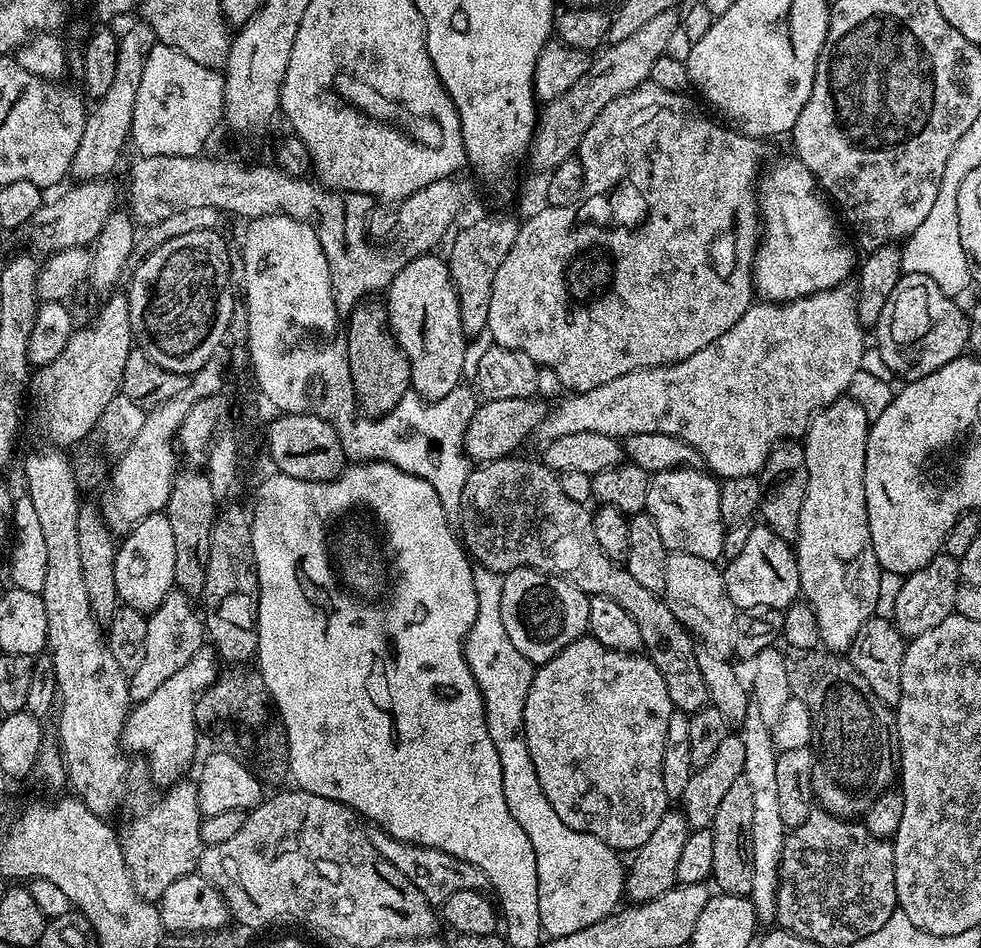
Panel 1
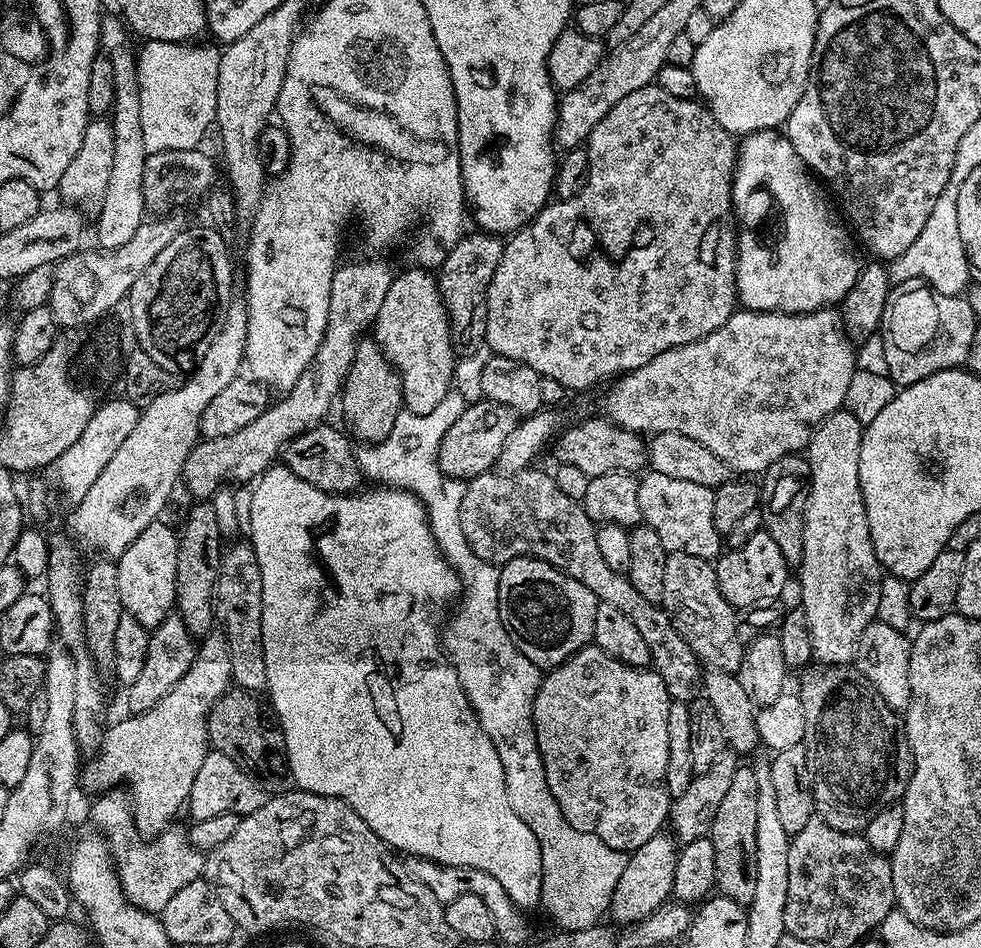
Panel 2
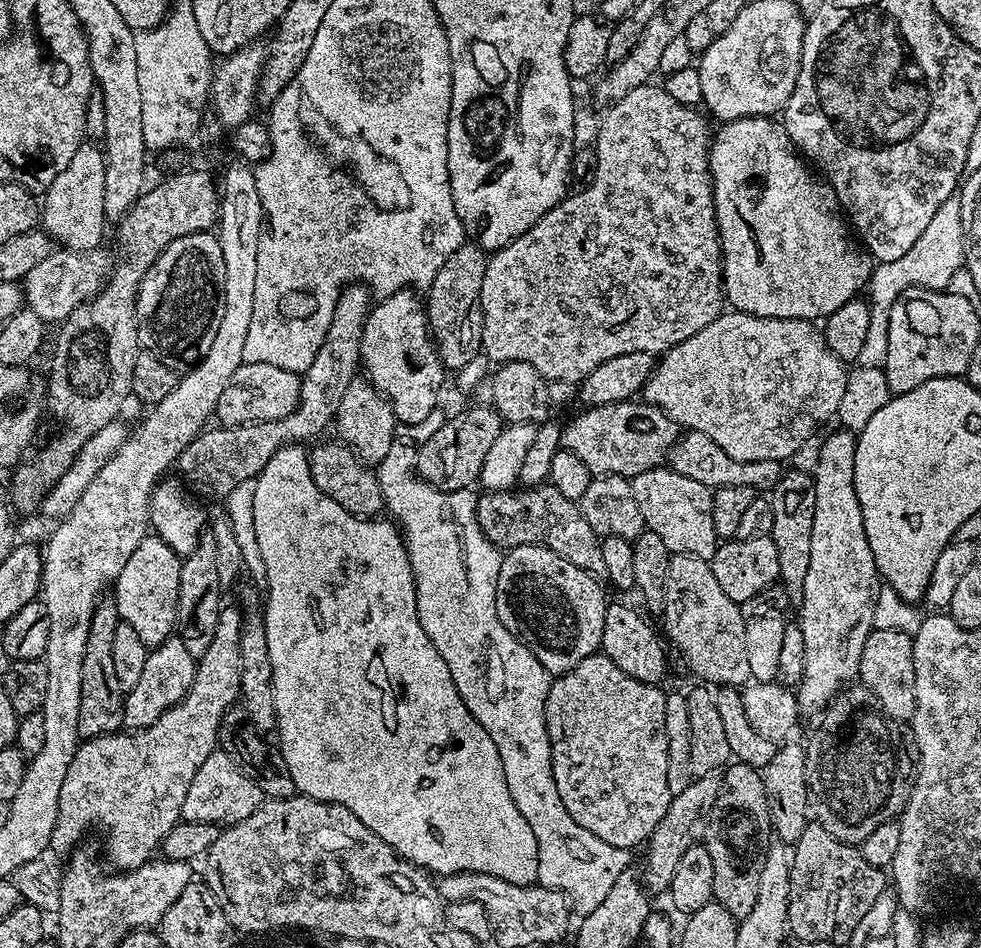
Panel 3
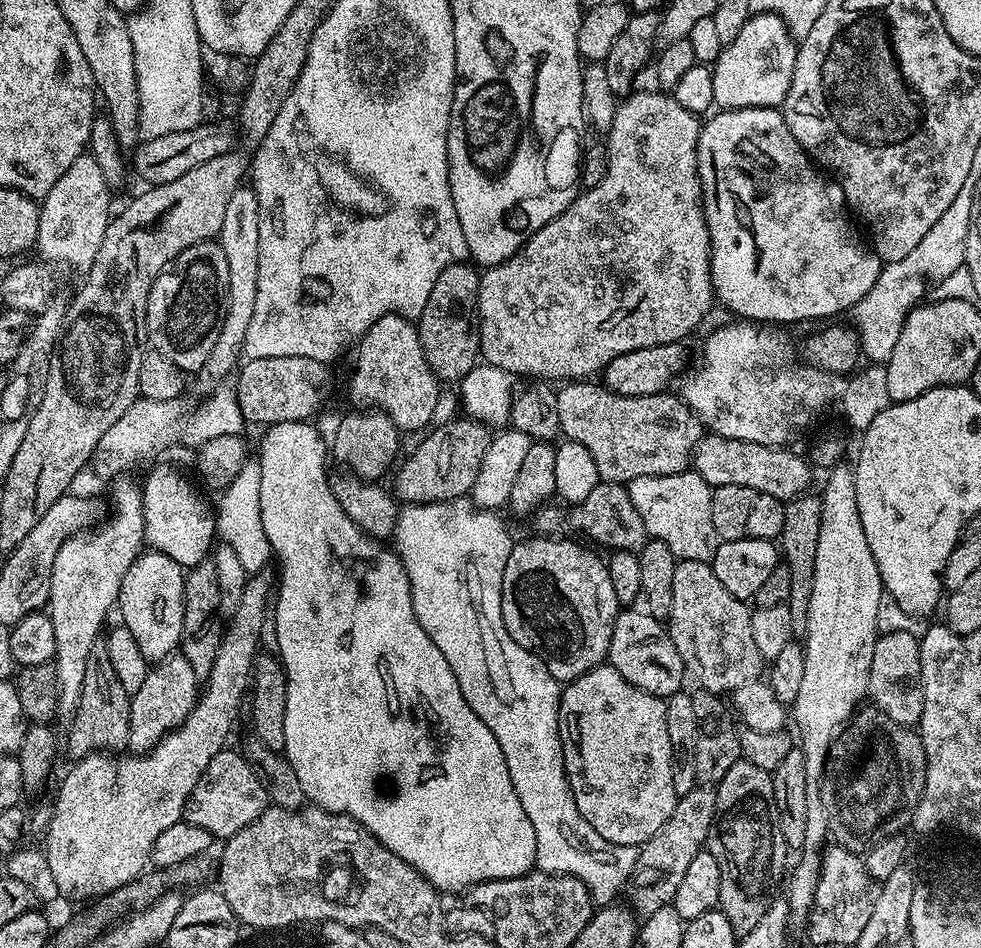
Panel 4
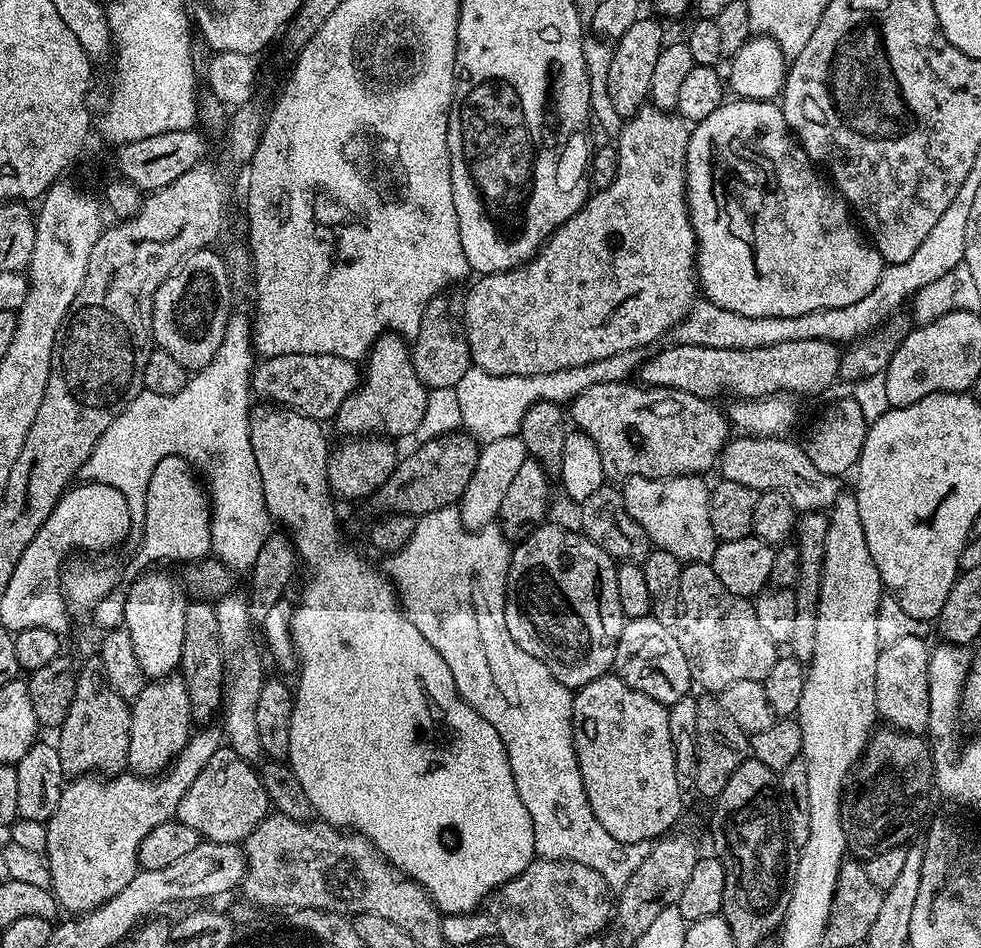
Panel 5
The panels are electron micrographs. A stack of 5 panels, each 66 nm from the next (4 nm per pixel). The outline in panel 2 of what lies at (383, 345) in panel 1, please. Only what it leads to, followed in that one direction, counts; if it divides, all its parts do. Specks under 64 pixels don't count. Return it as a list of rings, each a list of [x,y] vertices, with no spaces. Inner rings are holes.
[[[364,338],[356,345],[354,362],[350,362],[338,408],[344,411],[344,420],[349,428],[347,431],[357,441],[360,439],[360,442],[378,444],[386,438],[386,434],[390,434],[390,430],[394,430],[394,418],[398,418],[398,414],[404,408],[400,375],[385,358],[384,351],[379,348],[375,339]]]

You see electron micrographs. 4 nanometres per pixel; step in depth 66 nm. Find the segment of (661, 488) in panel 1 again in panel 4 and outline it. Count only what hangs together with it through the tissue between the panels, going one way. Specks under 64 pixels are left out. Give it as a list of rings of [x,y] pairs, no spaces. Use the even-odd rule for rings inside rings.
[[[685,470],[669,476],[643,476],[628,481],[626,487],[651,539],[666,542],[677,561],[712,561],[722,541],[716,535],[714,518],[710,515],[713,485],[706,483],[699,472]]]

